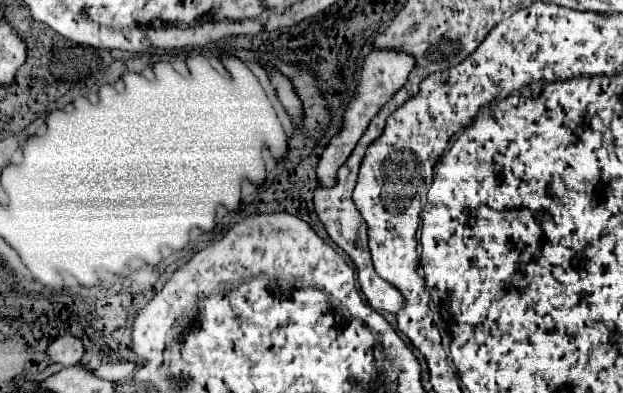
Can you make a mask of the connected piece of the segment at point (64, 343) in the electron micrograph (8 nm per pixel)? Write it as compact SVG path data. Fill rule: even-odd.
M64 335L64 337L58 337L54 339L48 349L46 349L46 355L50 357L50 361L62 365L62 367L74 367L78 365L80 357L84 353L84 347L82 347L82 341L72 337L72 335Z

